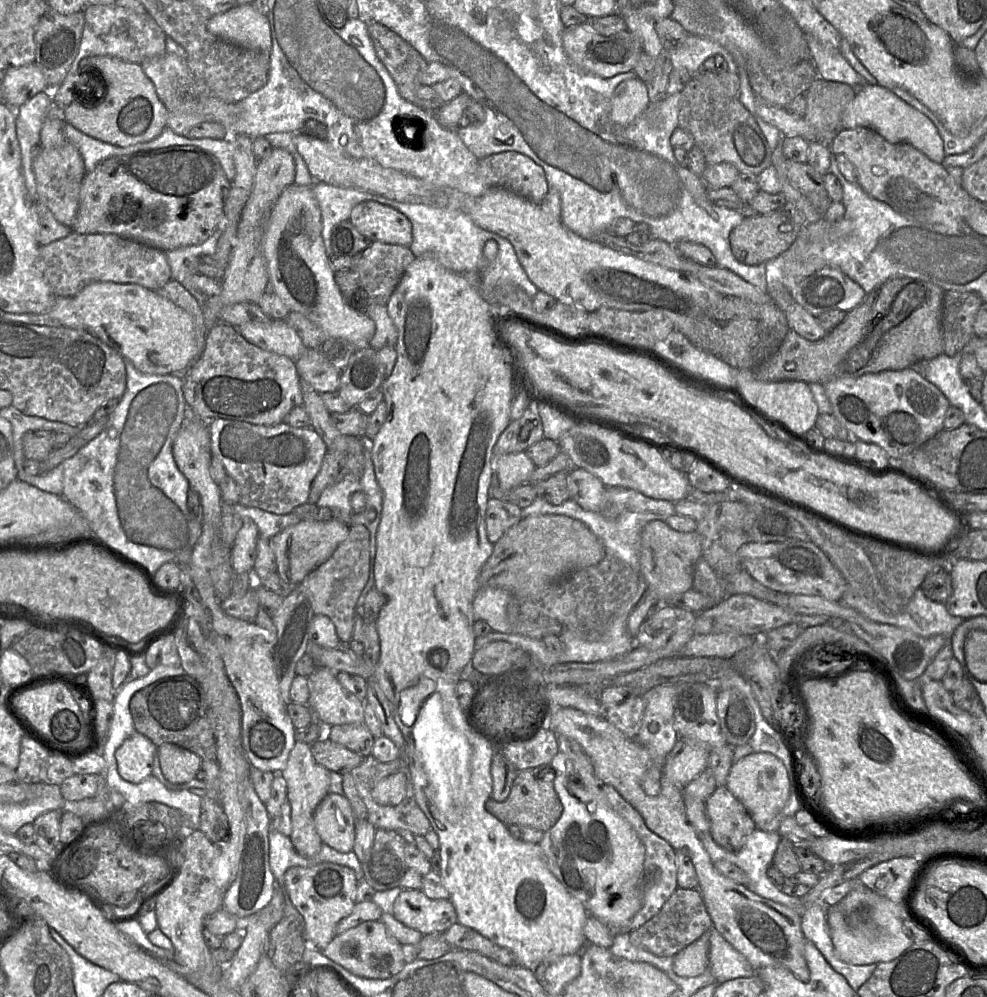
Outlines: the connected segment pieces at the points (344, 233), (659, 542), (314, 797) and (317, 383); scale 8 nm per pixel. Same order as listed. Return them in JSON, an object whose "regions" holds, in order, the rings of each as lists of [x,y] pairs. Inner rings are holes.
{"regions":[[[[350,221],[337,224],[331,237],[332,253],[337,256],[356,257],[371,241],[361,234]]],[[[653,520],[645,525],[640,539],[639,562],[647,590],[655,594],[658,608],[682,604],[684,594],[692,589],[695,568],[701,557],[701,537],[696,530],[679,532],[663,520]]],[[[296,741],[287,760],[285,768],[280,772],[286,781],[287,799],[291,804],[292,832],[290,839],[296,851],[305,858],[316,855],[322,840],[314,826],[314,812],[319,803],[329,793],[330,771],[319,765],[311,752],[311,744]]],[[[306,348],[296,360],[299,377],[309,383],[319,394],[335,392],[340,385],[341,371],[320,351]]]]}

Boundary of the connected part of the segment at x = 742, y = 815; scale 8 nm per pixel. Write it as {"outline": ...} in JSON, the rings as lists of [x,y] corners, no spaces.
{"outline":[[[719,786],[714,790],[705,801],[705,809],[710,821],[710,834],[718,845],[729,851],[739,851],[756,828],[745,807],[726,786]]]}

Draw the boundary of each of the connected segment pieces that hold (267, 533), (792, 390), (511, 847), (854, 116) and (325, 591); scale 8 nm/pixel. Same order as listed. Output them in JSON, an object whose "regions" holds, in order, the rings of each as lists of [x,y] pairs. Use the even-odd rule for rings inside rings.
{"regions":[[[[240,503],[235,506],[235,512],[241,518],[250,518],[256,524],[259,535],[271,539],[288,526],[298,523],[301,519],[295,515],[298,507],[287,514],[276,514],[255,507],[247,507]]],[[[738,369],[736,371],[737,392],[752,406],[759,409],[781,429],[806,438],[805,433],[815,427],[819,414],[809,384],[802,381],[786,380],[777,382],[763,382],[757,380],[752,370]]],[[[423,256],[423,257],[416,257],[415,260],[408,266],[406,271],[404,272],[399,284],[397,285],[396,289],[394,290],[393,294],[389,298],[387,302],[387,310],[388,314],[393,320],[394,325],[397,328],[397,343],[396,343],[396,352],[397,352],[397,359],[395,366],[393,368],[393,371],[389,377],[387,377],[381,386],[381,389],[384,394],[384,401],[387,405],[387,417],[385,422],[383,423],[382,427],[378,431],[378,433],[375,435],[375,437],[368,441],[369,442],[369,456],[372,460],[374,470],[376,473],[377,481],[379,483],[379,486],[382,491],[383,495],[383,509],[380,519],[380,524],[377,531],[377,548],[376,548],[376,555],[375,555],[375,561],[374,561],[374,587],[385,596],[385,603],[382,606],[382,608],[379,611],[379,614],[375,620],[375,624],[377,627],[379,640],[380,640],[380,656],[377,661],[377,664],[375,666],[373,665],[367,665],[367,663],[362,659],[362,657],[358,657],[356,654],[354,654],[349,648],[345,647],[342,648],[341,646],[336,649],[327,649],[324,647],[319,646],[315,642],[309,640],[307,647],[306,647],[306,653],[312,657],[314,662],[316,663],[317,667],[325,667],[332,670],[334,673],[337,672],[348,672],[350,674],[359,675],[365,680],[368,678],[373,678],[380,686],[386,697],[389,699],[389,701],[393,704],[393,715],[396,724],[398,725],[399,729],[401,730],[405,745],[402,750],[402,755],[406,758],[407,763],[407,769],[409,771],[409,776],[413,785],[414,789],[414,796],[416,799],[417,804],[423,811],[423,813],[426,815],[428,820],[430,821],[432,829],[436,832],[438,839],[439,839],[439,850],[438,852],[441,855],[441,871],[440,871],[440,877],[441,882],[443,886],[446,888],[446,890],[449,893],[449,900],[452,902],[457,915],[457,922],[461,925],[464,925],[466,927],[469,927],[478,933],[480,933],[482,936],[488,938],[489,940],[493,941],[494,943],[498,944],[499,946],[502,946],[506,949],[509,949],[514,953],[516,956],[517,962],[530,970],[533,970],[543,963],[544,961],[550,959],[550,958],[556,958],[558,956],[565,956],[570,954],[580,954],[583,948],[586,946],[586,939],[584,936],[584,925],[588,917],[590,917],[583,907],[582,903],[572,896],[565,888],[564,886],[558,881],[558,879],[551,873],[549,870],[547,863],[545,861],[545,858],[543,856],[542,850],[540,848],[539,844],[533,844],[529,842],[524,842],[518,839],[515,839],[510,831],[509,827],[502,823],[500,820],[498,820],[495,816],[490,814],[485,809],[485,803],[486,801],[491,797],[492,787],[493,787],[493,780],[491,775],[491,761],[492,757],[494,755],[494,748],[481,736],[473,732],[468,725],[466,724],[464,717],[463,717],[463,709],[461,708],[459,701],[456,696],[456,686],[458,682],[464,677],[466,674],[466,670],[470,667],[470,663],[473,657],[473,654],[475,652],[475,642],[476,642],[476,636],[473,629],[473,623],[474,623],[474,616],[473,616],[473,600],[476,595],[476,593],[479,590],[479,576],[480,573],[486,564],[487,560],[490,558],[494,544],[491,543],[488,539],[486,528],[485,528],[485,513],[487,508],[488,500],[490,499],[490,486],[492,482],[493,477],[493,448],[501,435],[501,433],[505,430],[505,428],[510,423],[510,411],[511,411],[511,401],[513,398],[513,385],[511,380],[511,370],[508,362],[507,355],[505,351],[503,351],[500,346],[495,341],[495,338],[493,336],[492,330],[491,330],[491,324],[490,324],[490,315],[494,311],[489,302],[482,296],[480,293],[480,290],[478,288],[478,274],[460,274],[452,272],[446,268],[444,268],[441,264],[439,264],[435,259],[429,256]]],[[[864,84],[856,88],[856,92],[854,99],[847,105],[842,115],[844,129],[870,128],[890,143],[910,144],[930,160],[942,163],[945,157],[943,141],[933,123],[924,114],[878,84]]],[[[354,525],[349,527],[347,538],[331,557],[299,584],[307,590],[314,614],[327,616],[334,623],[336,634],[342,642],[351,640],[357,614],[357,599],[368,580],[369,570],[369,532],[363,525]]]]}

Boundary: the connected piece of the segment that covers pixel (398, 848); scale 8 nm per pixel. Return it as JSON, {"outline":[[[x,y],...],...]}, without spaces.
{"outline":[[[376,829],[372,847],[360,862],[363,877],[375,891],[399,887],[407,870],[405,846],[406,842],[400,833]]]}

